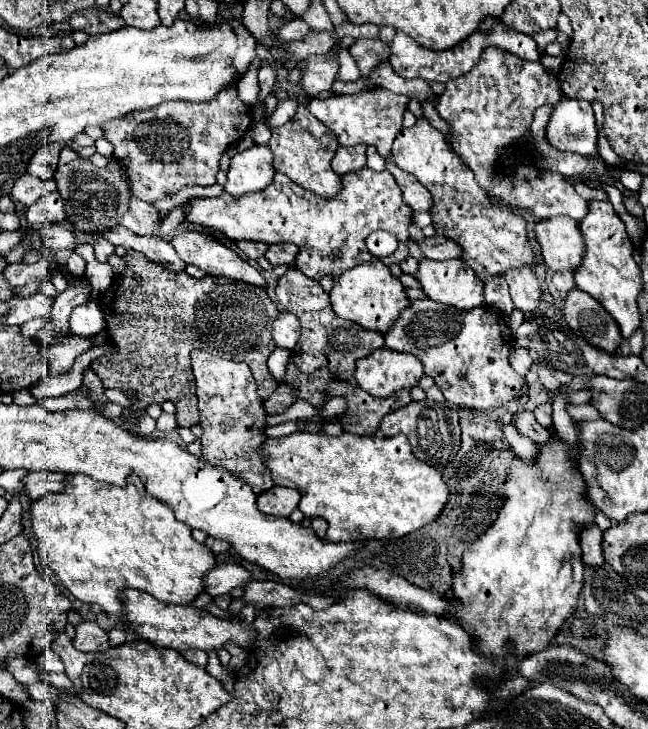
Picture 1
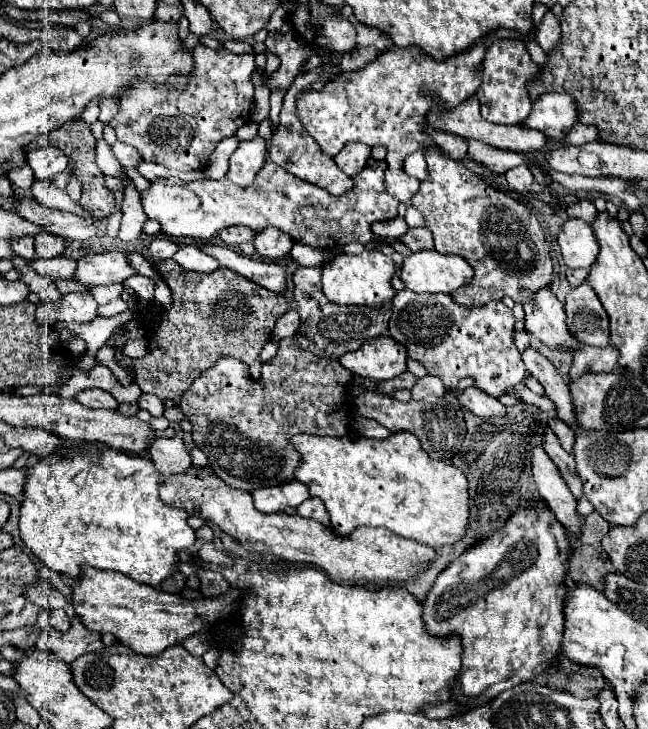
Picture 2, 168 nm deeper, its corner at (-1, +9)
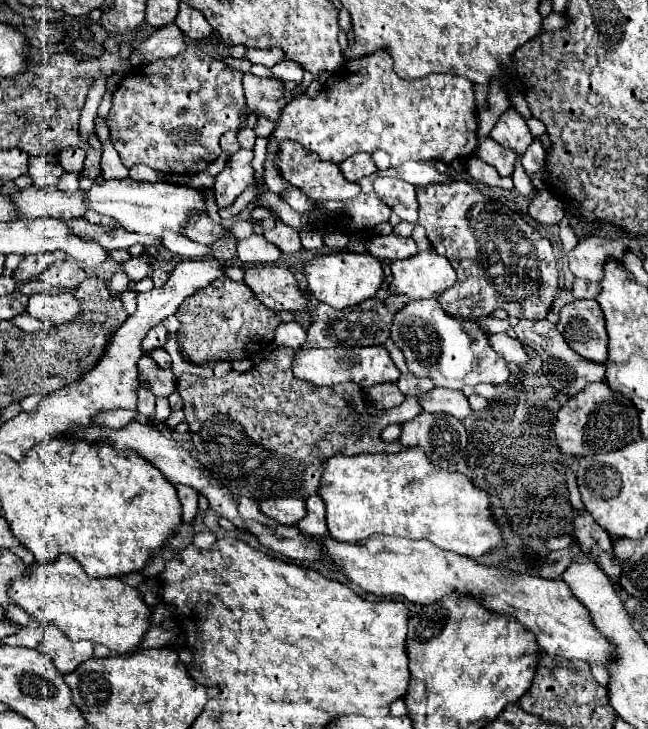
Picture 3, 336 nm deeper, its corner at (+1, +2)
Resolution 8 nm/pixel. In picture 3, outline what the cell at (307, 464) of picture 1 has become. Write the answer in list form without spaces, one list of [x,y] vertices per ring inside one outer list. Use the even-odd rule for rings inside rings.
[[[404,448],[398,454],[336,454],[326,460],[318,494],[326,504],[330,538],[336,542],[360,542],[372,534],[386,534],[408,540],[430,540],[442,550],[452,550],[470,558],[480,558],[494,548],[506,546],[490,512],[488,492],[476,488],[472,480],[460,472],[448,472],[430,464],[420,448]]]

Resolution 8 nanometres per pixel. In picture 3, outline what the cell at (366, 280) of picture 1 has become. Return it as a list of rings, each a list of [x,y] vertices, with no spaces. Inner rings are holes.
[[[332,252],[326,256],[318,256],[304,264],[304,274],[314,298],[332,308],[346,308],[372,298],[380,290],[380,284],[384,280],[380,260],[366,252]]]

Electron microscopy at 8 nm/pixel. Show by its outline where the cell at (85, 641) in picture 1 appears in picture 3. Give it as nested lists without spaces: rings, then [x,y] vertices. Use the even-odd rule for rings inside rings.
[[[50,624],[50,626],[44,628],[44,638],[40,640],[38,650],[44,656],[48,656],[62,674],[72,672],[84,660],[88,660],[88,658],[94,656],[92,654],[92,650],[94,650],[92,642],[72,642],[54,624]]]

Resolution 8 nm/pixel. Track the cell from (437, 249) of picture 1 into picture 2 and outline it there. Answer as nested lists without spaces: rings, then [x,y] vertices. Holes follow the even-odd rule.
[[[414,227],[408,229],[408,233],[404,237],[400,237],[400,241],[410,247],[412,251],[422,251],[422,249],[434,249],[434,237],[430,237],[428,227]]]

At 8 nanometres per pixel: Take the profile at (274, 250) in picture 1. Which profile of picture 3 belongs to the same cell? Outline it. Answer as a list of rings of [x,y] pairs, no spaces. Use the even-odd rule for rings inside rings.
[[[252,234],[250,238],[238,242],[238,260],[242,260],[244,264],[252,264],[252,266],[274,264],[280,256],[282,252],[274,244],[270,244],[264,236]]]

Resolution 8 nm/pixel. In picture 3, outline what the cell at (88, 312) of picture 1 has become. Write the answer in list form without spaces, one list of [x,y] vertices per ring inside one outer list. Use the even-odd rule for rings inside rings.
[[[38,292],[32,294],[26,306],[26,312],[40,322],[52,322],[52,324],[66,324],[72,322],[80,314],[78,300],[70,294],[50,294],[50,292]]]

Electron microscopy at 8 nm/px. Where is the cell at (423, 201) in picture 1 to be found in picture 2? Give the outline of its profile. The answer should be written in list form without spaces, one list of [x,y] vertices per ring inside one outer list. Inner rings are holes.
[[[490,33],[482,37],[482,41],[478,41],[470,53],[462,53],[462,57],[450,57],[450,61],[430,61],[430,57],[414,47],[392,47],[362,71],[342,71],[330,79],[322,91],[304,93],[298,99],[300,121],[322,147],[322,151],[332,157],[340,153],[348,141],[366,143],[370,147],[384,145],[388,149],[388,169],[384,175],[386,191],[400,203],[408,203],[418,193],[420,181],[404,172],[404,157],[422,149],[424,145],[434,145],[426,133],[426,113],[430,109],[430,97],[426,91],[432,91],[450,107],[456,107],[466,97],[476,93],[480,85],[480,73],[476,73],[476,67],[484,59],[488,37]]]

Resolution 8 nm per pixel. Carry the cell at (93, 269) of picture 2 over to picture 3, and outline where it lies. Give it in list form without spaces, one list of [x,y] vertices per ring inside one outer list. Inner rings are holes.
[[[140,254],[140,256],[130,258],[128,262],[122,264],[122,268],[128,274],[130,282],[138,282],[138,280],[146,278],[148,272],[150,272],[150,266],[152,266],[152,256],[150,254]]]

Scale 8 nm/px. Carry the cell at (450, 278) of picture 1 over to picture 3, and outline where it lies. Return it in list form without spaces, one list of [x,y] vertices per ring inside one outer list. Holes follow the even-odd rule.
[[[416,252],[406,260],[394,260],[390,264],[392,282],[390,294],[406,294],[412,300],[434,298],[438,292],[450,288],[456,282],[456,272],[450,262],[432,252]]]

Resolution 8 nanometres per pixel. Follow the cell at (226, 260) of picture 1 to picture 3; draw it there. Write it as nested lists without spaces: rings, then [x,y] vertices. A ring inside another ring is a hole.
[[[254,266],[246,270],[244,282],[252,288],[256,298],[272,310],[302,312],[308,310],[306,298],[294,274],[280,266]]]

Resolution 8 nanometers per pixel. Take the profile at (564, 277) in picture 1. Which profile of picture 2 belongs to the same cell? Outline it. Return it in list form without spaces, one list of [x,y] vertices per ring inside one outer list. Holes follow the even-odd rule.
[[[568,269],[566,271],[566,279],[572,287],[578,287],[584,283],[584,279],[588,277],[588,269]]]

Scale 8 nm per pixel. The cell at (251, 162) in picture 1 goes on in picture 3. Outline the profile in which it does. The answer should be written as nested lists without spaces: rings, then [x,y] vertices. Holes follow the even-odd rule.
[[[238,150],[230,156],[226,168],[214,178],[214,192],[218,208],[228,208],[234,200],[254,184],[254,170],[252,170],[252,150]]]

